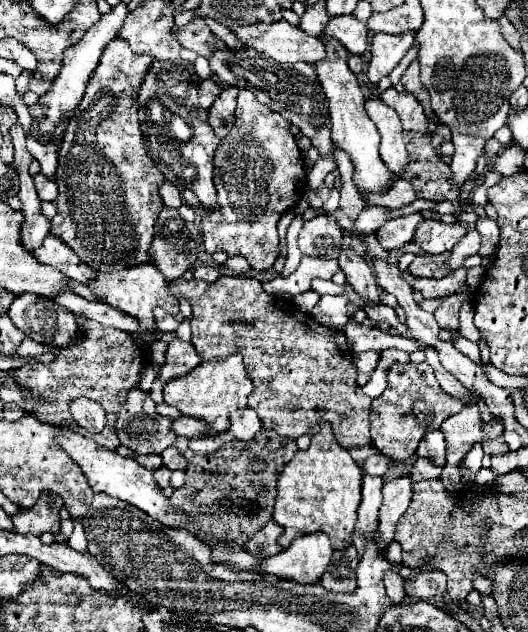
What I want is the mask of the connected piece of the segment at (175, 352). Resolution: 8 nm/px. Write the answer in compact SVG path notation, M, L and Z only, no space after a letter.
M173 339L169 343L169 351L167 351L167 361L165 367L161 369L159 377L155 379L153 387L151 387L151 397L155 403L163 403L163 383L175 377L181 377L185 373L189 373L191 369L195 369L201 363L199 353L195 353L195 347L189 341L181 341L181 339Z

